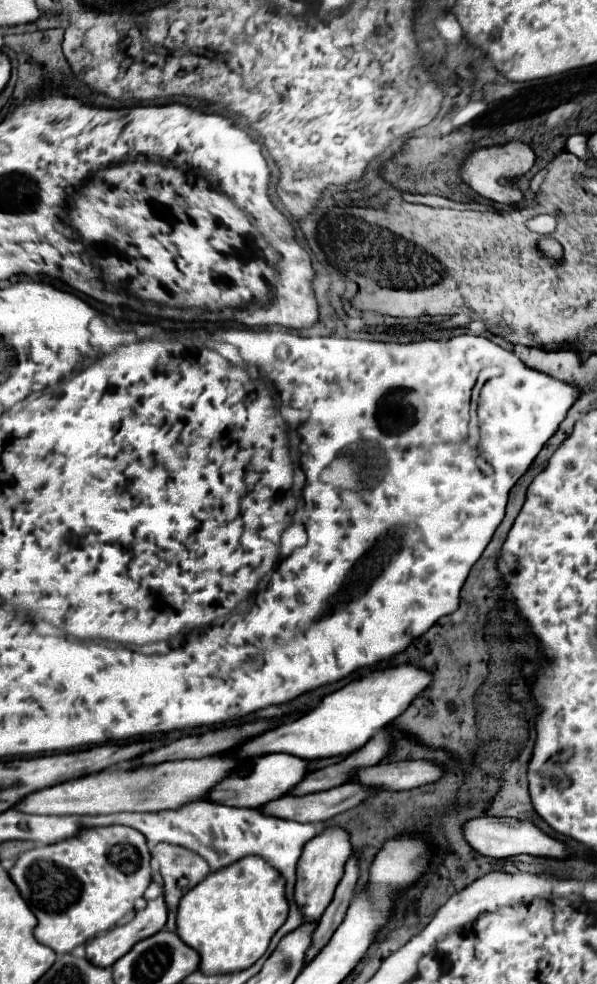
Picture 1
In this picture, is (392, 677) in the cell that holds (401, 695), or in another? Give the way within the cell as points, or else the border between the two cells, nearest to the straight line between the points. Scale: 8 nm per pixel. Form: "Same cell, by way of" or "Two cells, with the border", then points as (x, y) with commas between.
Same cell, by way of (393, 686)

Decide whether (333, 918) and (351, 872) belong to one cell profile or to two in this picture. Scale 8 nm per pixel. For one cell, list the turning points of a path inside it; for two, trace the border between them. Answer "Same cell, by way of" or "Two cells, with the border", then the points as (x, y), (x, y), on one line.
Same cell, by way of (344, 897)

